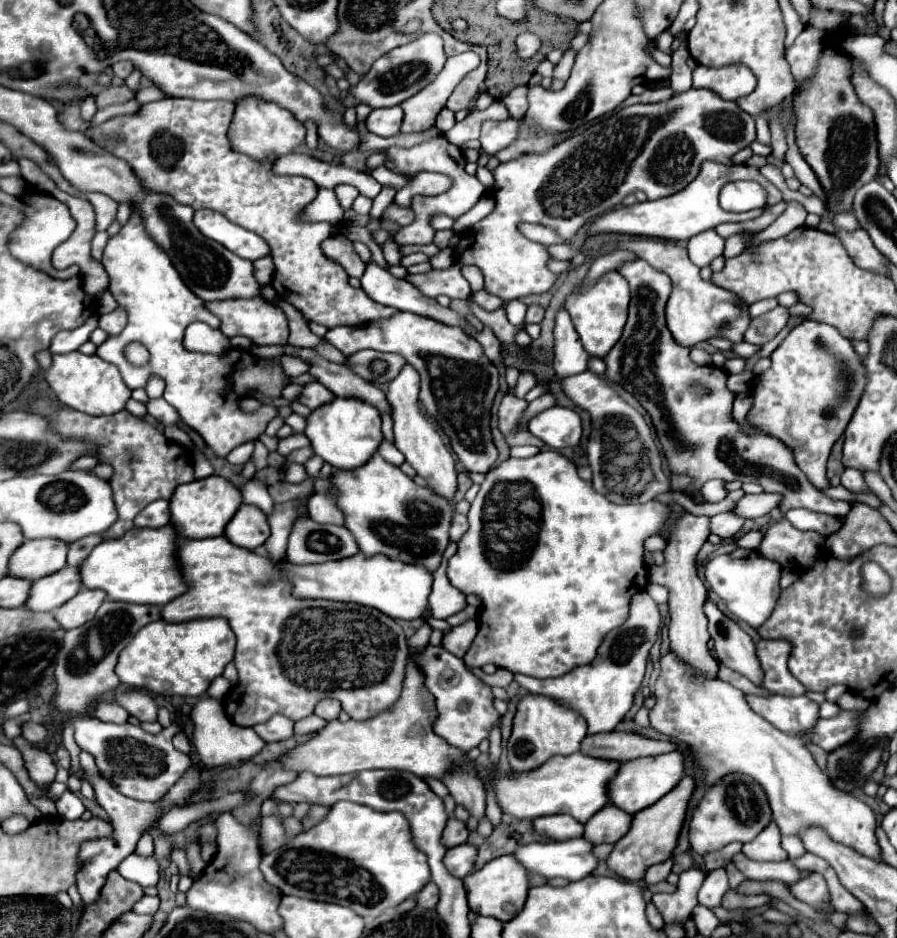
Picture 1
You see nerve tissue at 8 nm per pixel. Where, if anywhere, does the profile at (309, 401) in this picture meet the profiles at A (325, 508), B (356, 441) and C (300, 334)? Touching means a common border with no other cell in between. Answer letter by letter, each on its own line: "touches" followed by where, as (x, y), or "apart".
A: apart
B: touches (323, 404)
C: apart

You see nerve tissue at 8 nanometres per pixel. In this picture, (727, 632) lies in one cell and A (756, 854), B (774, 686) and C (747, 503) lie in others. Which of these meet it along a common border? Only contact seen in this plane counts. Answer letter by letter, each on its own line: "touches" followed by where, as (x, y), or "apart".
A: apart
B: touches (759, 664)
C: apart

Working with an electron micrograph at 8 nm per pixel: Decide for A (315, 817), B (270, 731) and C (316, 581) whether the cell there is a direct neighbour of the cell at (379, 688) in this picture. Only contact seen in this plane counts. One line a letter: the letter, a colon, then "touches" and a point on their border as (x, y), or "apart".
A: apart
B: touches (272, 716)
C: touches (333, 600)

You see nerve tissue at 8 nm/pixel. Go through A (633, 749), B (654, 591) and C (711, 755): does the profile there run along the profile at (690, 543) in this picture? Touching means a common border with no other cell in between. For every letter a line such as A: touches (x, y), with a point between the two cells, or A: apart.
A: apart
B: touches (665, 587)
C: touches (691, 666)

